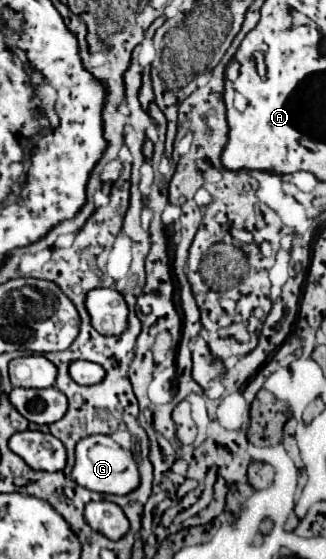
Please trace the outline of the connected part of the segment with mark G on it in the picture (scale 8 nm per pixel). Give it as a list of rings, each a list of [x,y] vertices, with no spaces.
[[[87,436],[79,440],[75,448],[75,466],[73,466],[71,478],[87,490],[117,494],[117,496],[125,496],[133,492],[141,482],[131,450],[123,450],[117,442],[113,442],[111,436]]]

